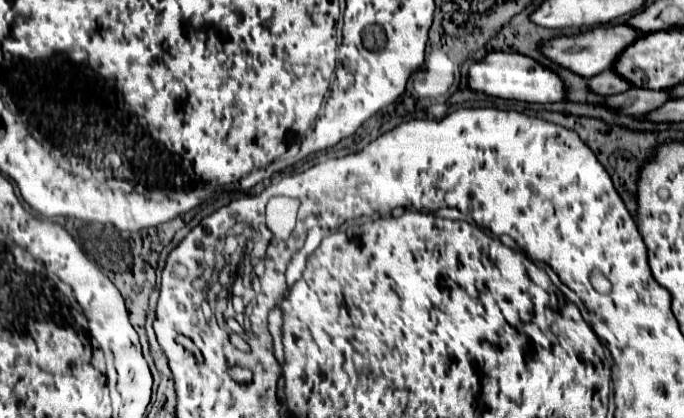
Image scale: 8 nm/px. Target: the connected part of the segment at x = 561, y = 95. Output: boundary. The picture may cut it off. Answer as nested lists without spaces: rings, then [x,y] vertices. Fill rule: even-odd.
[[[504,51],[488,53],[480,63],[470,67],[468,85],[474,91],[526,103],[556,103],[566,99],[566,85],[562,77],[552,69],[540,65],[536,59],[526,57],[522,53],[504,53]]]

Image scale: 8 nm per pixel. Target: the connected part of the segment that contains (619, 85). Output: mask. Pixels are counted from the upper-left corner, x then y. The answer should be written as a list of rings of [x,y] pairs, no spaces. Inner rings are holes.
[[[608,69],[608,71],[602,71],[600,75],[590,79],[590,89],[604,97],[610,97],[610,95],[618,95],[622,91],[630,91],[630,89],[634,89],[634,85],[626,83],[626,79],[618,77],[616,71]]]

